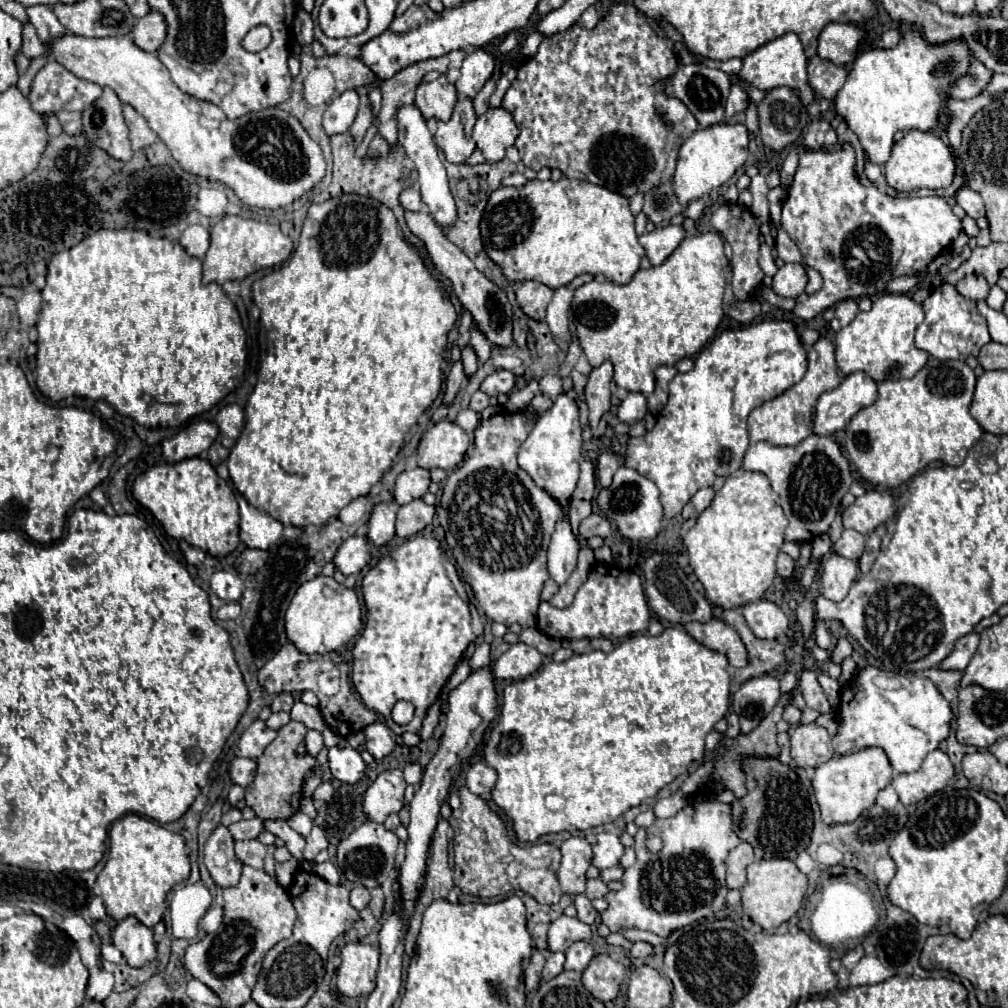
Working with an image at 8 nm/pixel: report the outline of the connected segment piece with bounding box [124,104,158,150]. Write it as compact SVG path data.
M124 104L124 120L126 120L126 126L130 130L132 150L140 150L140 148L150 146L150 144L154 144L158 140L158 134L152 132L148 122L128 104Z

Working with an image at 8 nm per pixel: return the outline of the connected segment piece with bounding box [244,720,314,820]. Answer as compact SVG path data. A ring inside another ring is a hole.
M292 720L288 726L278 730L276 740L272 744L268 744L264 754L256 760L256 764L258 764L256 776L254 776L254 782L246 788L244 800L258 814L258 818L262 818L262 820L282 818L282 820L286 820L298 812L298 806L302 800L304 776L314 766L314 758L310 754L306 754L306 756L296 754L296 746L300 742L304 742L304 736L306 736L306 726Z

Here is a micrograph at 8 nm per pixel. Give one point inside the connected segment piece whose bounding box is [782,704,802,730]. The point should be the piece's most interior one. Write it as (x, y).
(792, 715)

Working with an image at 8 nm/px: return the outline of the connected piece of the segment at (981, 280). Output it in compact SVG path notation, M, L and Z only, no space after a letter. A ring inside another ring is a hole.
M970 274L966 278L962 278L958 284L956 284L958 292L970 300L986 300L988 292L990 292L990 286L986 282L986 278L982 274Z

